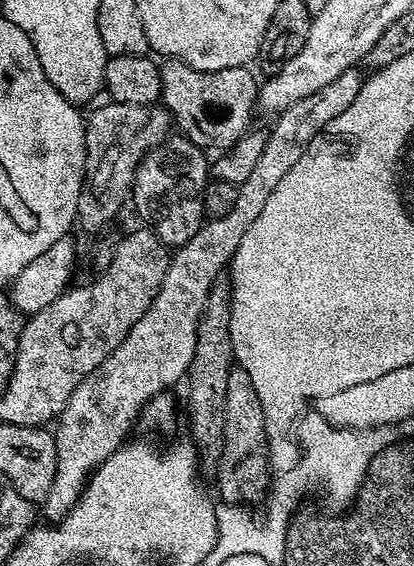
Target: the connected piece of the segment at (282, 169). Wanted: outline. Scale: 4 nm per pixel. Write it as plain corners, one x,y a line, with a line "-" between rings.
352,69
341,73
341,77
337,77
337,81
329,81
325,89
317,89
317,93
301,97
297,105
289,105
289,109
278,112
276,119
279,120
272,125
271,131
266,132
267,140
261,149
261,157
257,157
257,165
249,169
249,177
245,177
245,181
237,186
237,201
233,209
229,209
225,217
208,218
203,227
197,229
193,237
189,237
185,245
177,248
171,255
171,264
165,273
165,281
161,281
161,289
157,297
153,297
149,309
145,309
141,321
137,321
137,325
129,329
129,337
125,337
125,341
121,341
121,345
117,345
117,349
113,349
113,353
109,353
109,357
105,357
105,361
101,361
101,365
97,365
97,369
93,369
93,373
89,373
89,377
85,377
85,381
77,385
77,389
73,389
73,397
69,397
69,401
63,406
63,412
58,415
53,427
55,472
53,481
45,489
47,500
43,503
43,511
41,507
42,518
43,515
47,518
44,520
58,521
67,516
69,509
73,509
73,505
81,497
83,488
87,486
91,472
102,465
118,447
123,446
128,438
127,430
134,419
136,422
141,410
150,403
154,395
170,392
171,386
186,376
193,361
193,349
197,349
197,325
205,309
209,289
224,274
231,258
237,253
237,245
241,245
241,237
245,237
245,229
249,229
249,225
257,221
265,201
269,201
269,196
273,194
273,189
277,189
281,177
285,177
285,173
293,169
293,164
301,158
301,153
305,153
309,141
313,141
315,135
323,134
329,121
333,121
333,117
341,117
341,113
349,109
364,80
364,76
358,75
357,72
358,70

